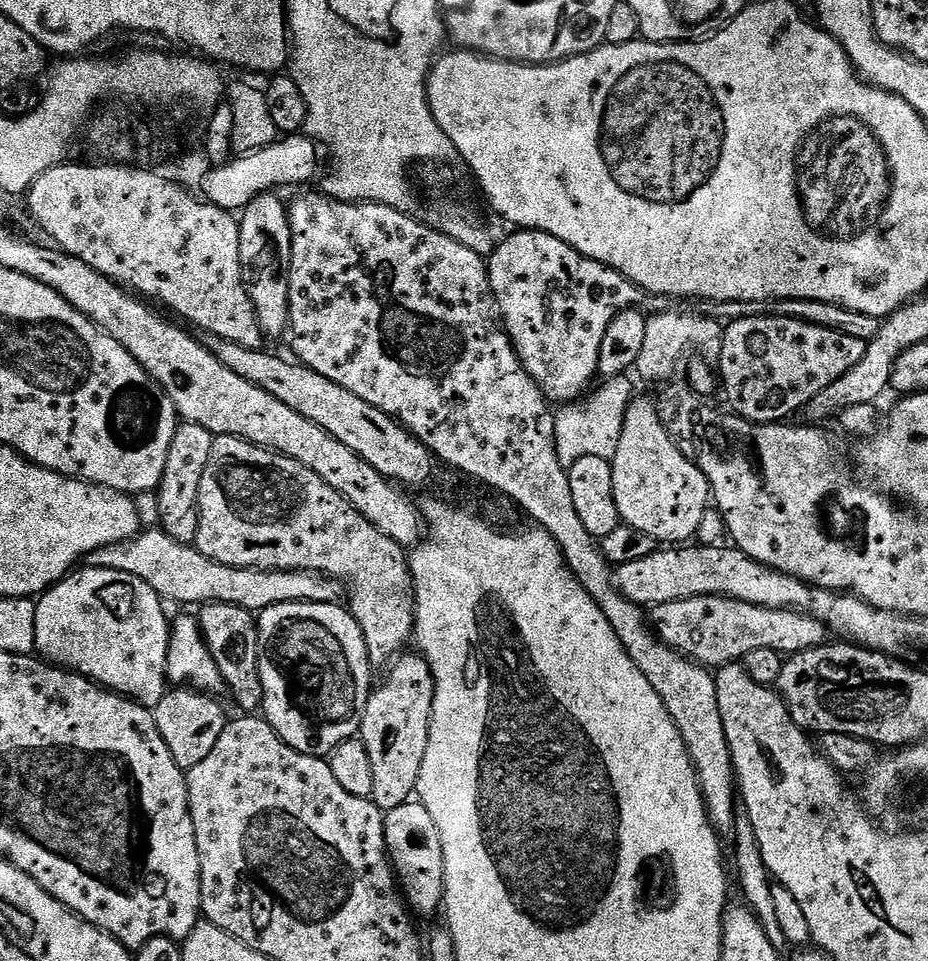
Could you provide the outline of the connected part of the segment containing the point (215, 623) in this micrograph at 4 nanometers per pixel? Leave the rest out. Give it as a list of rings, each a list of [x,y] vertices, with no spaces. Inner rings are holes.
[[[226,603],[207,604],[199,611],[198,619],[211,656],[218,663],[225,685],[229,693],[234,694],[242,708],[240,710],[246,714],[259,711],[263,705],[264,691],[258,674],[257,630],[253,613]]]

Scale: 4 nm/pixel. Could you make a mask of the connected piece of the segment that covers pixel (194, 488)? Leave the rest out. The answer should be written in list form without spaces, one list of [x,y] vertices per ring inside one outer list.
[[[187,422],[176,425],[174,442],[170,442],[170,454],[166,454],[166,470],[162,474],[162,482],[156,489],[158,510],[161,511],[159,527],[170,538],[183,544],[195,545],[198,534],[198,494],[202,474],[206,474],[206,466],[212,457],[213,434],[206,426],[198,426]]]

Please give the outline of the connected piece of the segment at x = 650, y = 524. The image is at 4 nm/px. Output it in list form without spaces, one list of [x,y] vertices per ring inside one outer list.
[[[636,398],[629,404],[622,438],[618,438],[618,450],[610,463],[614,502],[623,523],[664,546],[680,546],[695,537],[702,514],[710,511],[708,480],[695,460],[687,460],[676,445],[660,418],[657,401]]]

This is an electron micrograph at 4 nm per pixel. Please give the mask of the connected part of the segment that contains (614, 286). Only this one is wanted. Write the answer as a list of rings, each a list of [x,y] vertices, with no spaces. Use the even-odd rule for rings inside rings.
[[[516,230],[513,233],[501,244],[497,243],[486,260],[492,297],[496,299],[498,315],[530,378],[534,378],[549,402],[556,406],[567,406],[585,395],[584,380],[597,377],[602,338],[606,338],[610,322],[618,313],[640,306],[636,304],[646,299],[646,293],[637,284],[631,284],[620,272],[591,260],[577,248],[550,234],[535,230]]]

